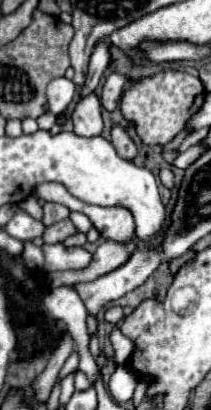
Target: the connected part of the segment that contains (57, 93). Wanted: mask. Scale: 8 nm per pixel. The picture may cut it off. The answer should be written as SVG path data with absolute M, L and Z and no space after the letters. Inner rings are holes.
M57 77L47 85L47 99L49 99L49 111L53 115L63 113L69 103L77 95L77 85L67 77Z

